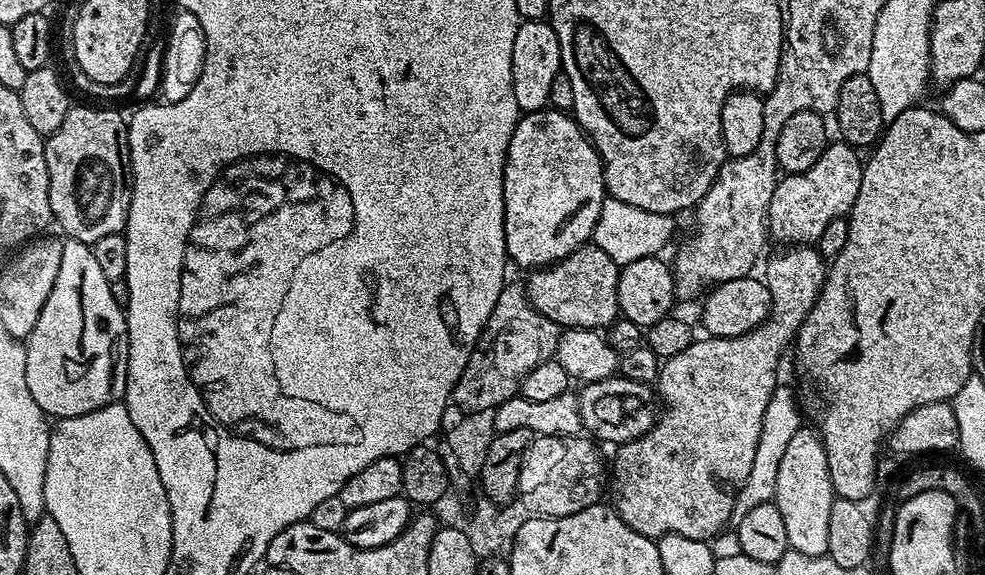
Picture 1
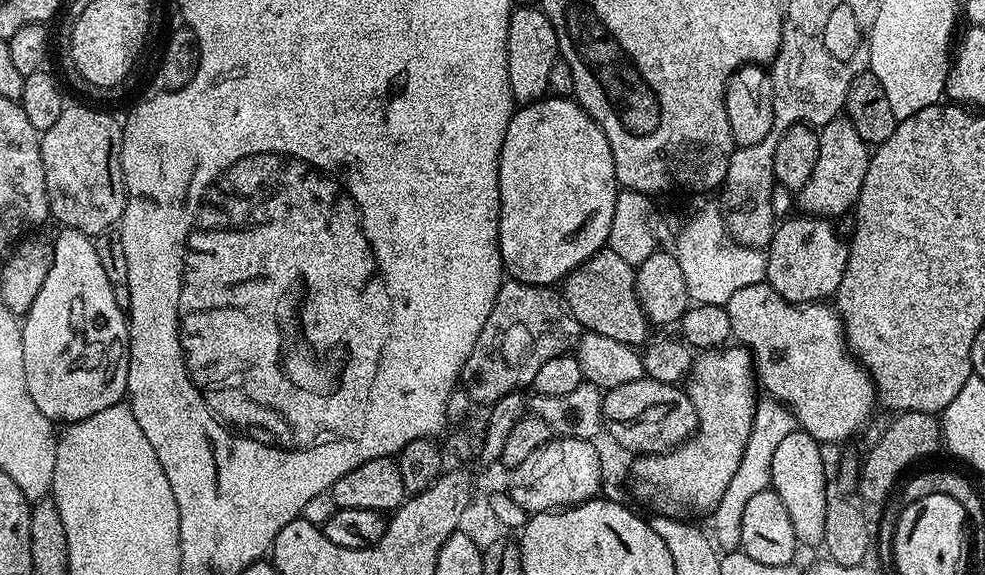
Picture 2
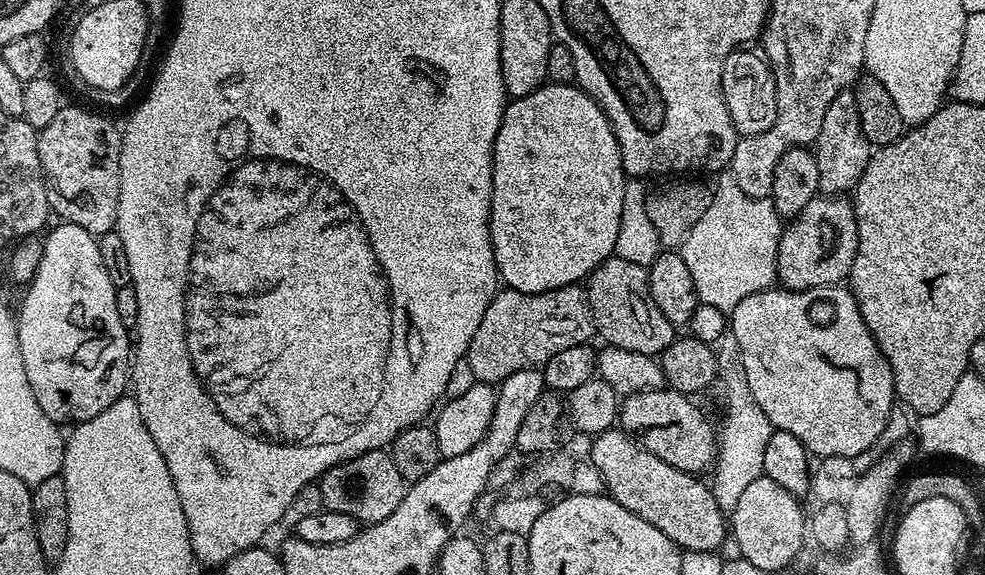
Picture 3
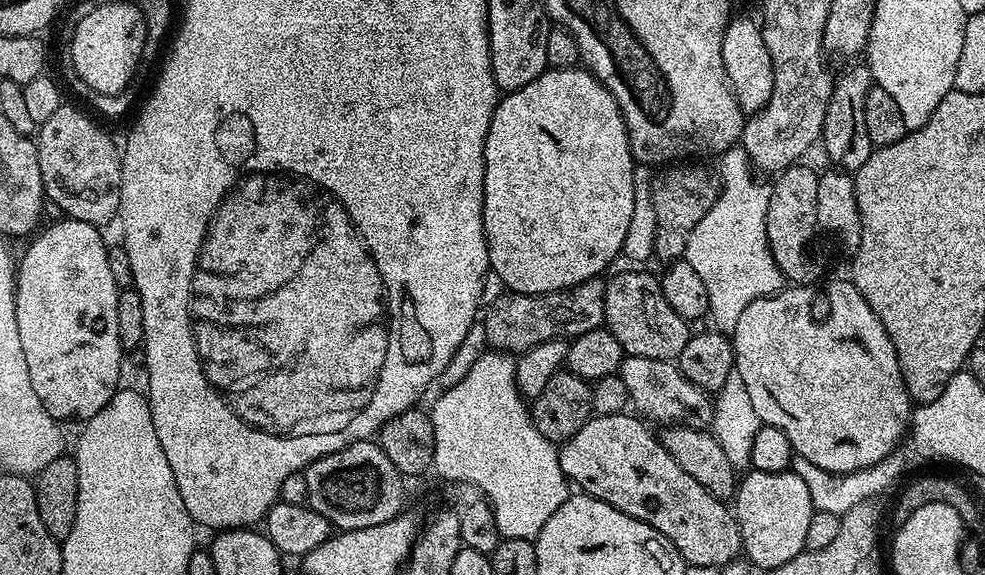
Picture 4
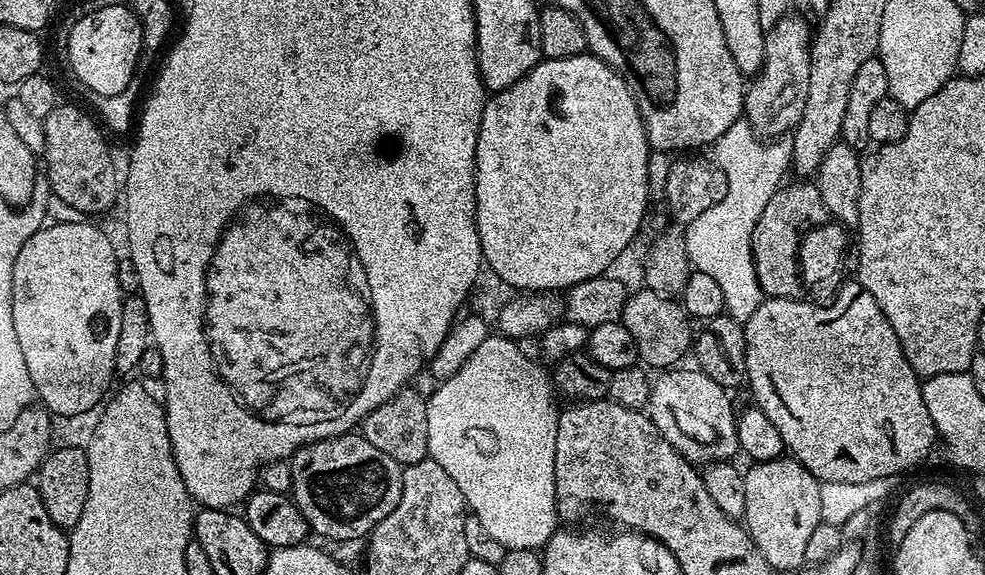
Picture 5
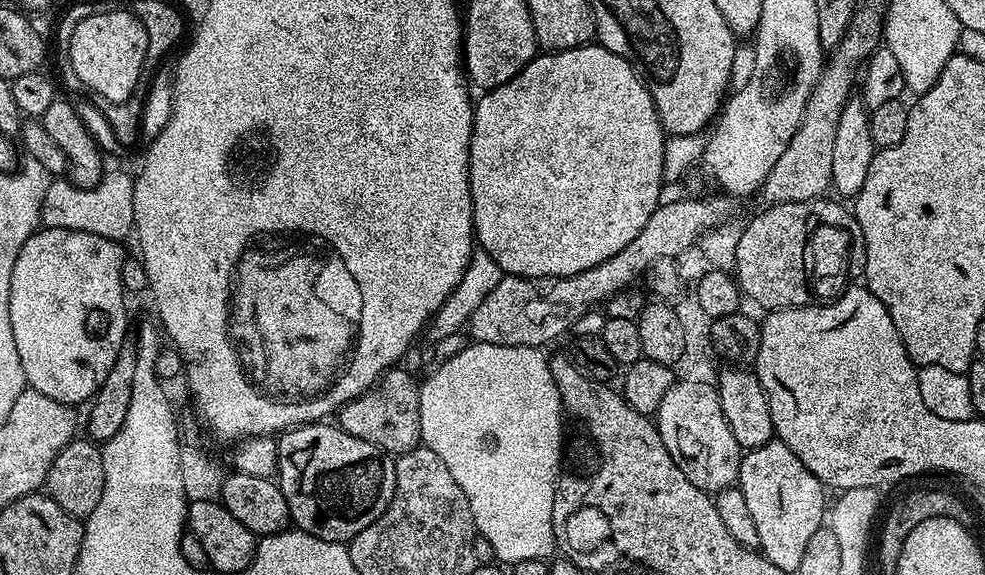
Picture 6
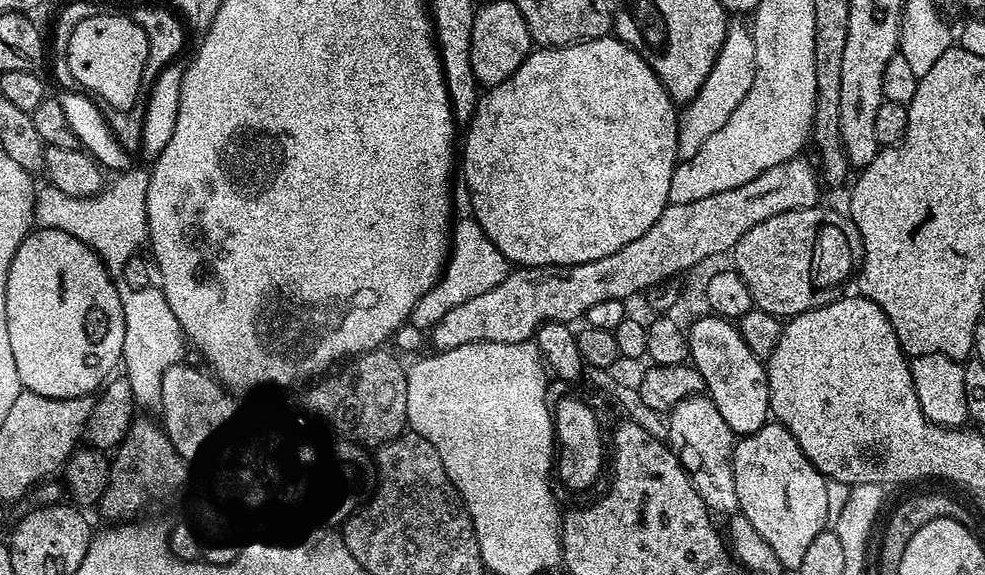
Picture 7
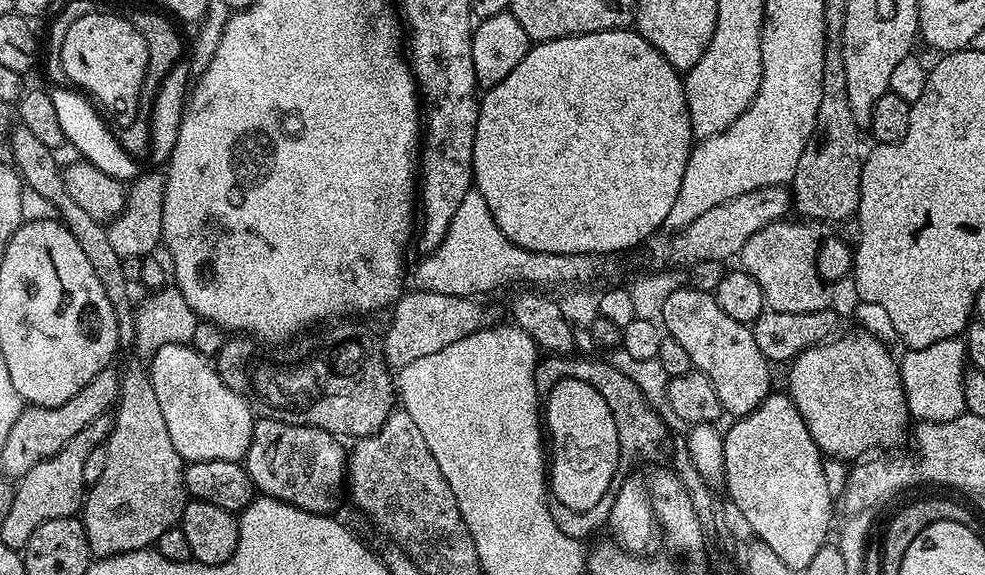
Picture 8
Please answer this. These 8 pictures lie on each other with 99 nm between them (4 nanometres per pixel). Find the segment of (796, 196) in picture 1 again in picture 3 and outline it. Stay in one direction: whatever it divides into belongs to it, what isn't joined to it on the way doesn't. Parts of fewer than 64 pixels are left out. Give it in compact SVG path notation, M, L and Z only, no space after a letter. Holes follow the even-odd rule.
M842 91L838 98L834 98L834 102L830 102L830 110L826 110L826 118L822 118L822 130L814 141L814 151L820 171L820 192L826 196L839 197L851 193L862 178L874 151L866 134L862 134L855 91Z

